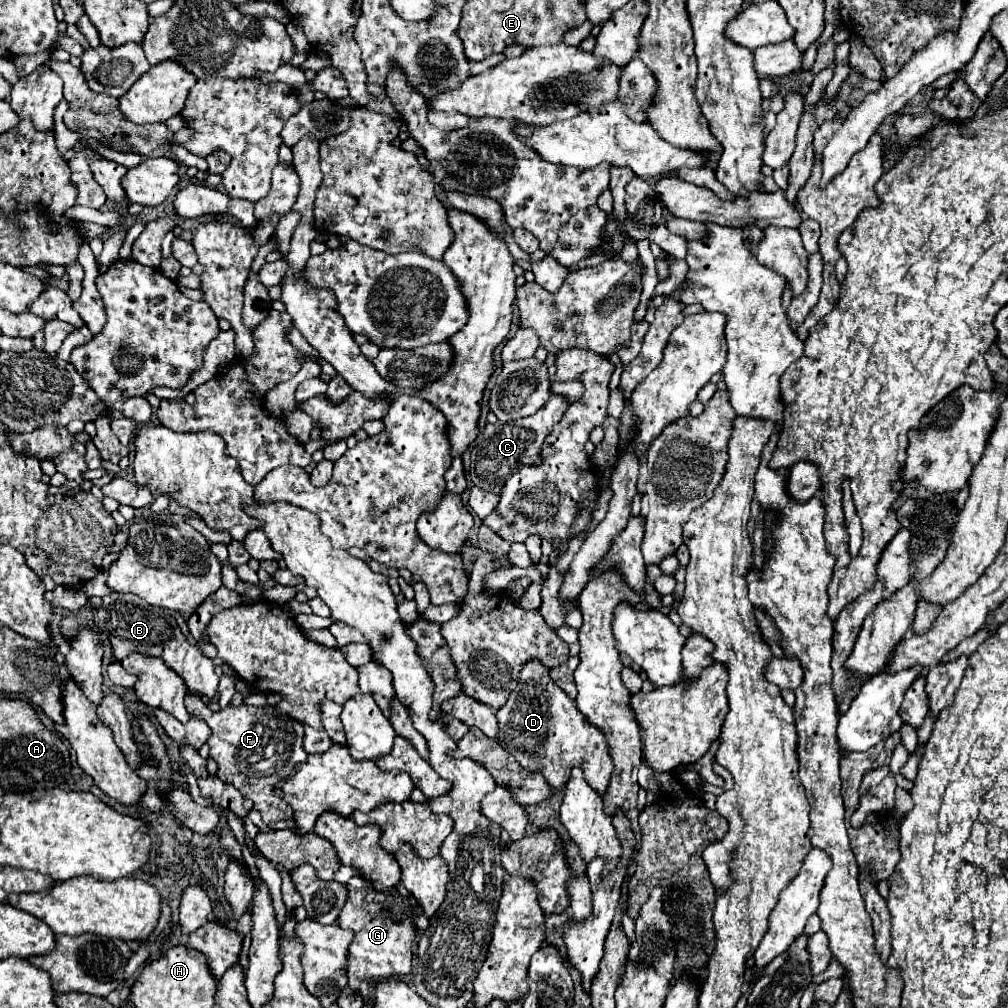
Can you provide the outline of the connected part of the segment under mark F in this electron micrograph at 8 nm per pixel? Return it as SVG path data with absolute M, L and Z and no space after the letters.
M197 694L185 696L187 712L207 722L213 730L209 738L209 754L219 766L219 778L233 784L245 798L253 802L253 808L261 812L265 824L291 818L291 808L275 796L275 784L287 778L299 762L305 762L303 750L303 724L295 718L255 706L227 706L219 712L211 712Z

